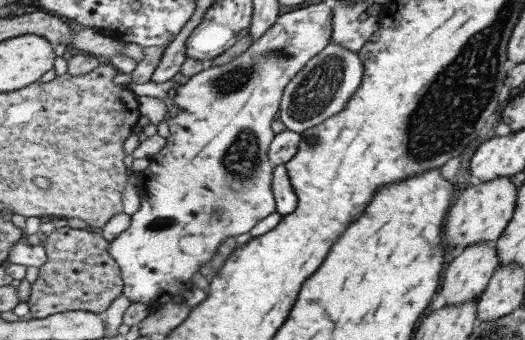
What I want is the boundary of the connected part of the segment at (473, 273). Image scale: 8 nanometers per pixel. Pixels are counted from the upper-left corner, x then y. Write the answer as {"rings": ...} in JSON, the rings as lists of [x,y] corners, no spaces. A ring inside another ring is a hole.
{"rings":[[[478,242],[478,244],[470,244],[443,270],[443,280],[441,280],[441,288],[439,294],[445,299],[446,306],[457,306],[464,302],[469,302],[478,297],[489,282],[493,271],[499,266],[496,250],[490,242]]]}

